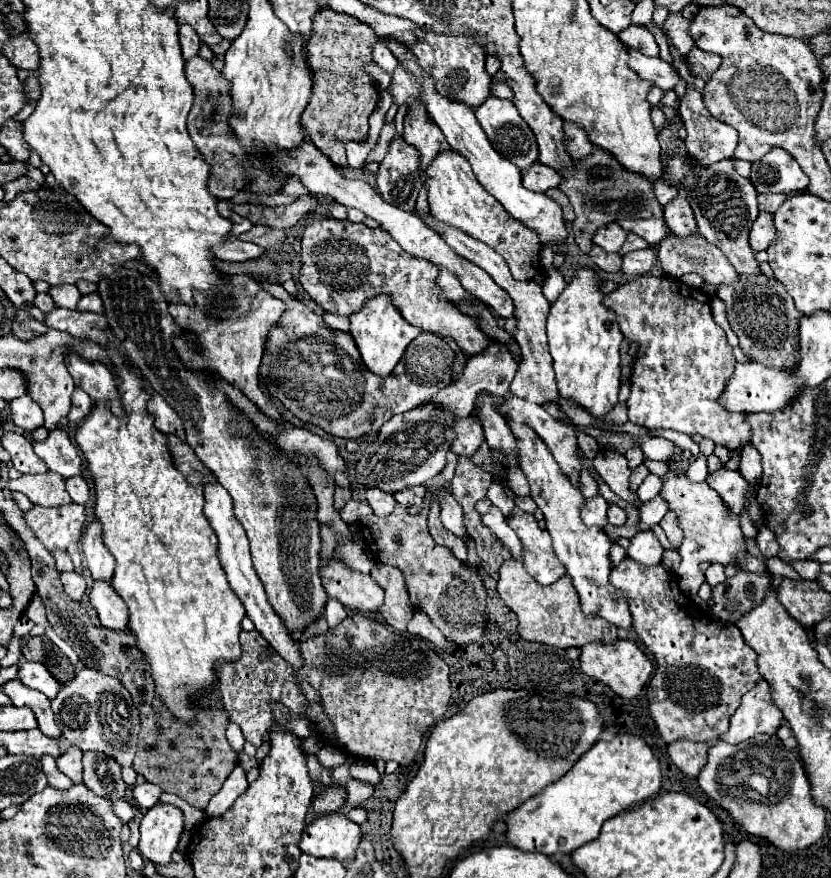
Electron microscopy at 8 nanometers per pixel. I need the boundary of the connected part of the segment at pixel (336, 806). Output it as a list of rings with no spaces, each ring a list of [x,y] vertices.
[[[328,786],[322,794],[314,796],[312,810],[318,816],[334,814],[334,812],[340,812],[340,808],[344,806],[344,800],[346,800],[346,788],[342,788],[342,786]]]

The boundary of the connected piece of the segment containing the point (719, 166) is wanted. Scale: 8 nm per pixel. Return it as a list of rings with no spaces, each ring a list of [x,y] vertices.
[[[734,158],[720,160],[710,164],[710,168],[700,176],[700,182],[694,190],[688,192],[688,202],[694,210],[700,234],[714,246],[718,246],[724,256],[730,260],[738,274],[762,274],[762,268],[756,260],[754,250],[750,248],[748,234],[750,224],[758,216],[758,192],[748,178],[742,178],[734,170]]]

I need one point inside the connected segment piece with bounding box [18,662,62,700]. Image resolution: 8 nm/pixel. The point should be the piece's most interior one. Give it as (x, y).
(34, 675)

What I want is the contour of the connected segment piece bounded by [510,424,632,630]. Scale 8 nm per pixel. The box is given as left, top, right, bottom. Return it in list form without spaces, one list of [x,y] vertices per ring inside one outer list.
[[[510,424],[514,436],[518,438],[518,454],[520,454],[520,468],[526,474],[530,488],[532,488],[532,500],[538,504],[538,508],[544,512],[546,530],[550,532],[554,540],[554,552],[560,558],[560,562],[566,566],[566,572],[574,580],[574,586],[582,600],[582,612],[584,614],[598,614],[606,618],[608,622],[616,624],[622,630],[632,628],[632,616],[628,600],[618,588],[614,588],[608,582],[612,560],[610,560],[610,548],[612,540],[602,528],[586,526],[582,522],[582,504],[586,504],[586,498],[582,496],[580,488],[574,488],[566,476],[562,476],[562,470],[554,462],[550,450],[546,444],[528,428]]]

